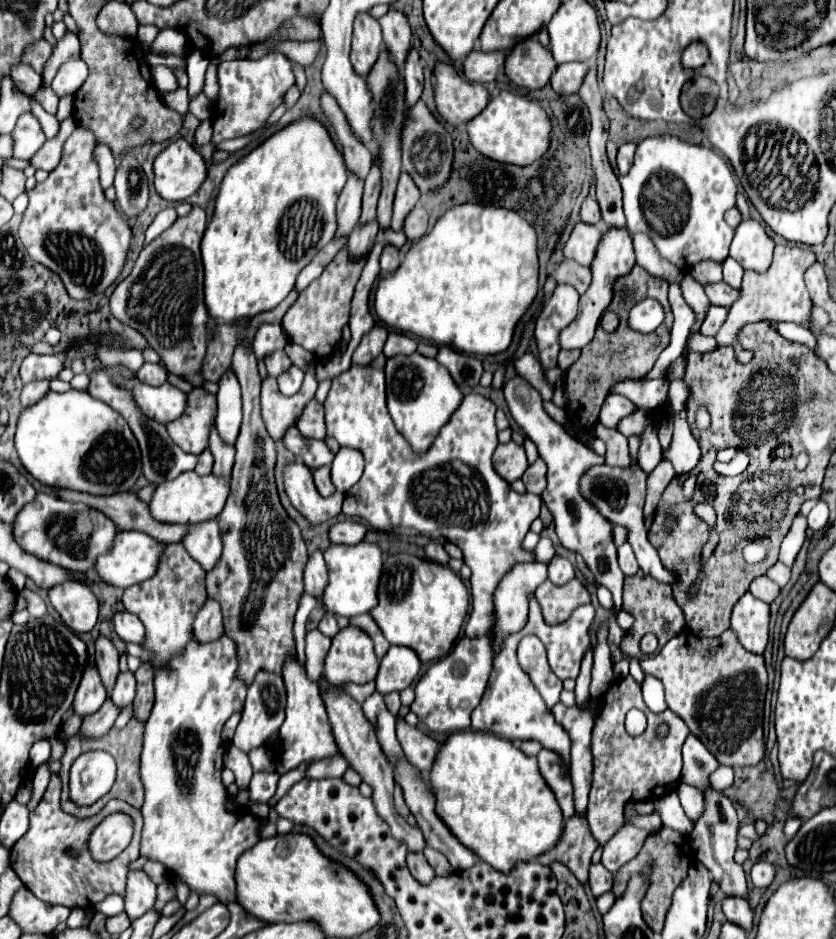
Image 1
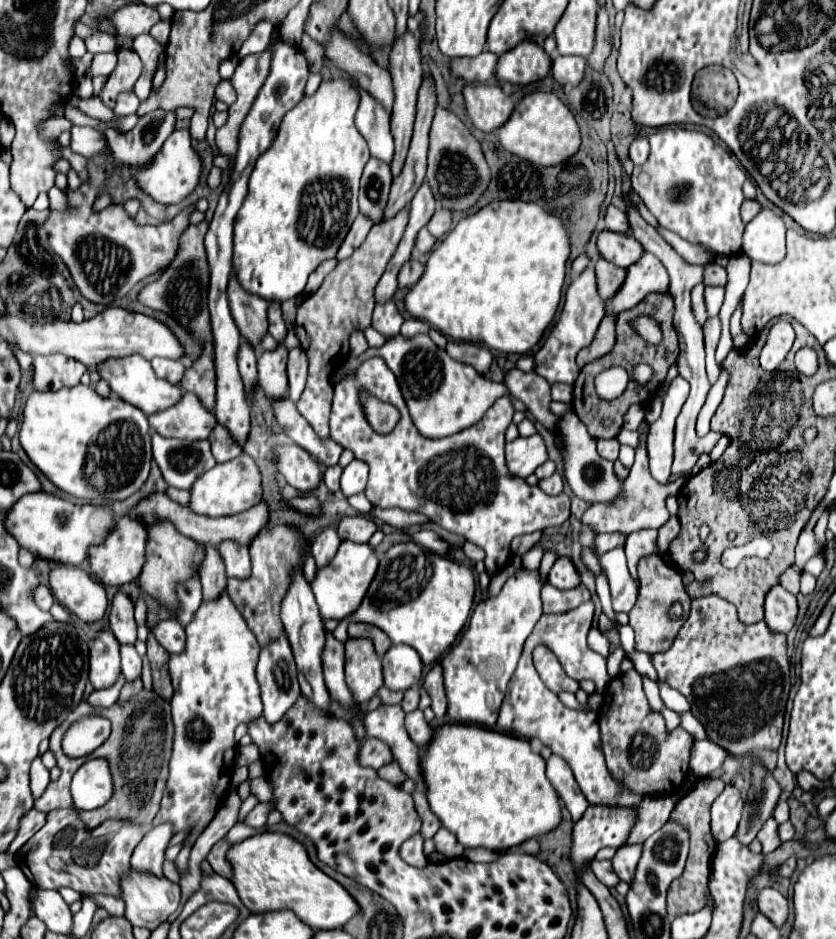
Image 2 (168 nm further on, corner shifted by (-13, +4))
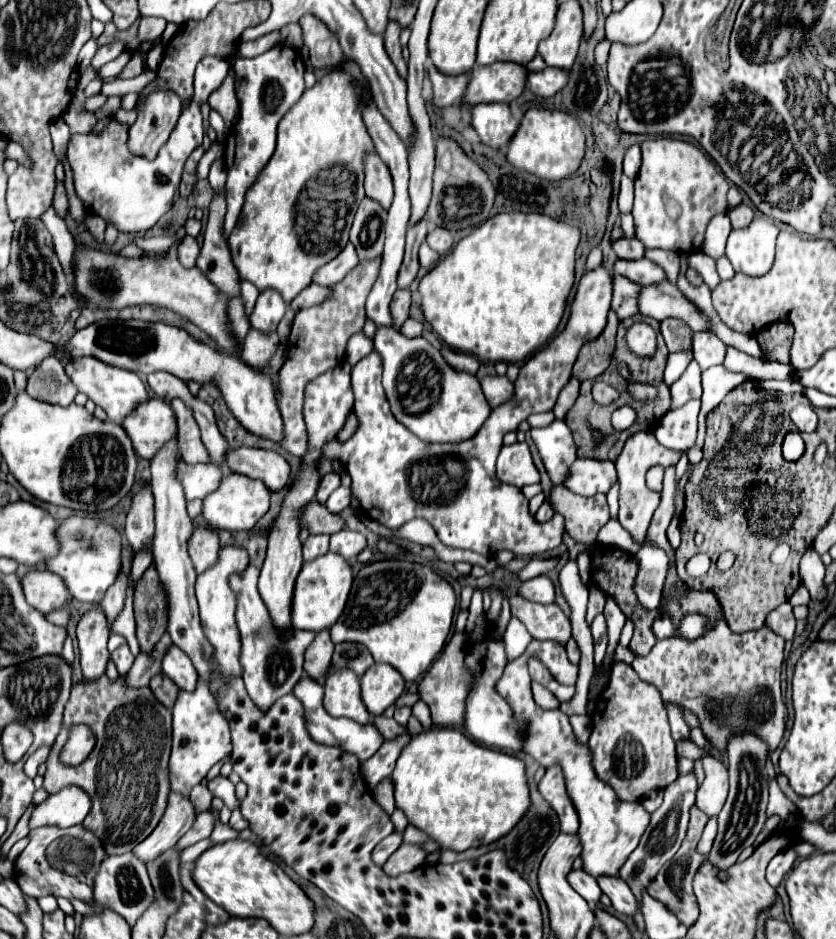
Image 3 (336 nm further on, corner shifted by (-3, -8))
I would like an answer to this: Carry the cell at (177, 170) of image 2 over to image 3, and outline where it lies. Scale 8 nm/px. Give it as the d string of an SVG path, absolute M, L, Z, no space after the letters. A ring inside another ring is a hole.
M203 58L197 64L195 72L195 96L183 108L181 118L171 132L165 146L159 150L155 160L145 160L141 156L133 156L127 150L127 126L117 124L113 120L99 134L75 134L69 142L69 164L75 178L75 192L83 200L85 208L97 212L105 220L111 220L119 232L141 232L153 228L155 222L171 208L183 164L187 156L203 142L205 130L201 126L201 104L209 98L209 94L221 86L221 82L229 74L229 62L219 58Z

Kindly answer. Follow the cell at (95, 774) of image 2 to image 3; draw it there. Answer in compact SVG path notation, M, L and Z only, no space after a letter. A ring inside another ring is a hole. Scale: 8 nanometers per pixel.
M65 786L35 808L29 820L29 828L39 828L47 824L57 824L57 826L81 824L89 814L89 810L91 810L89 794L83 788Z

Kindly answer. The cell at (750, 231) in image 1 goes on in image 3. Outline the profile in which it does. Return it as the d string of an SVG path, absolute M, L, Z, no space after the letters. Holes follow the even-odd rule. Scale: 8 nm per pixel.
M755 218L747 228L731 230L725 256L735 272L763 276L771 270L775 256L775 238L779 230L769 218Z

